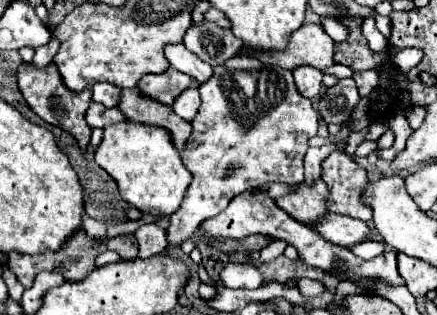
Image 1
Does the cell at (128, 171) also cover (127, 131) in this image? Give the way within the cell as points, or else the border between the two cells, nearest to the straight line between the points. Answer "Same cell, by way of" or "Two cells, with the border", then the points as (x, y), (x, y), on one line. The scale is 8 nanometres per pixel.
Same cell, by way of (132, 150)

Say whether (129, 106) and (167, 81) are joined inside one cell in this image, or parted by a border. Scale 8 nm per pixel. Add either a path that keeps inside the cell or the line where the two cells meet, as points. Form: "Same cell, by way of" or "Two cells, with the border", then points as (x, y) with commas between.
Two cells, with the border (138, 87), (146, 96), (154, 97), (154, 100), (162, 101), (162, 104), (172, 105)

